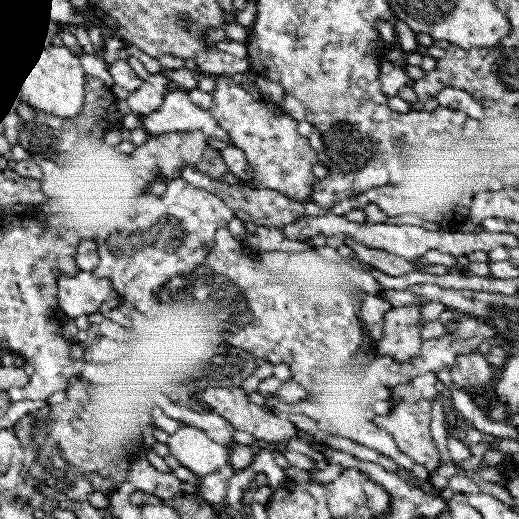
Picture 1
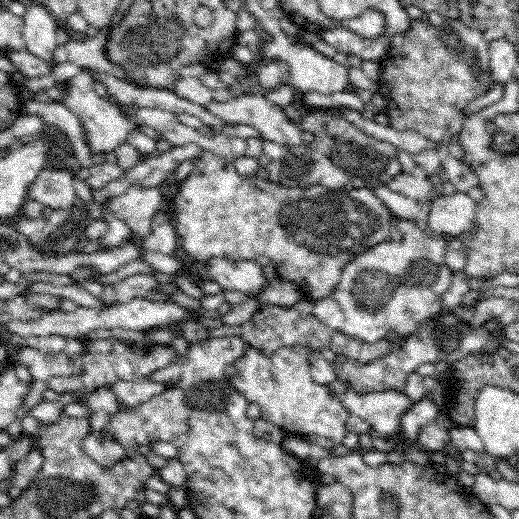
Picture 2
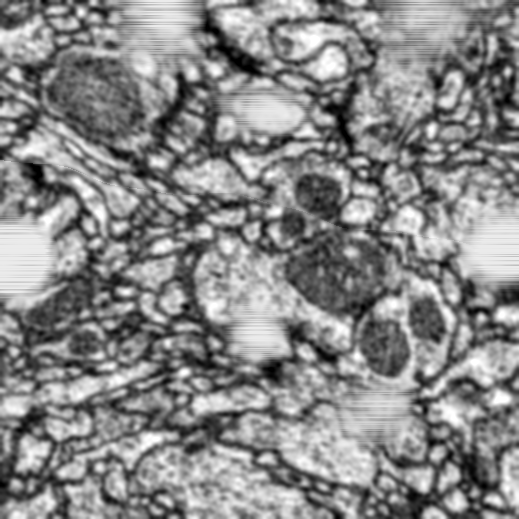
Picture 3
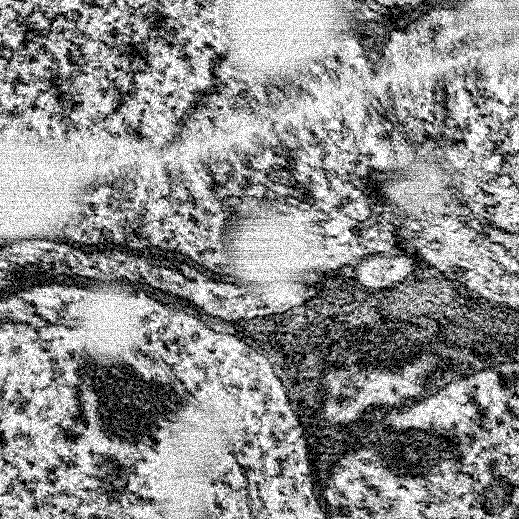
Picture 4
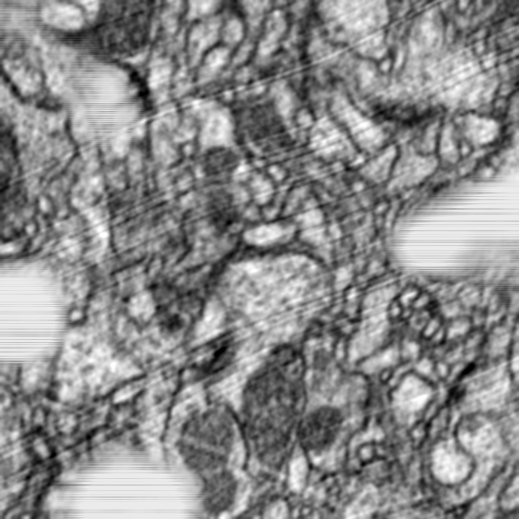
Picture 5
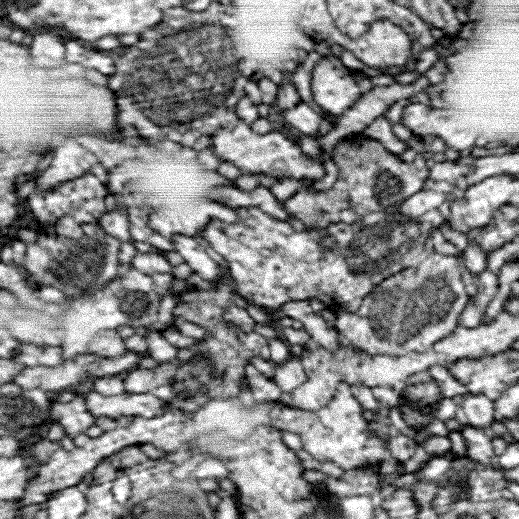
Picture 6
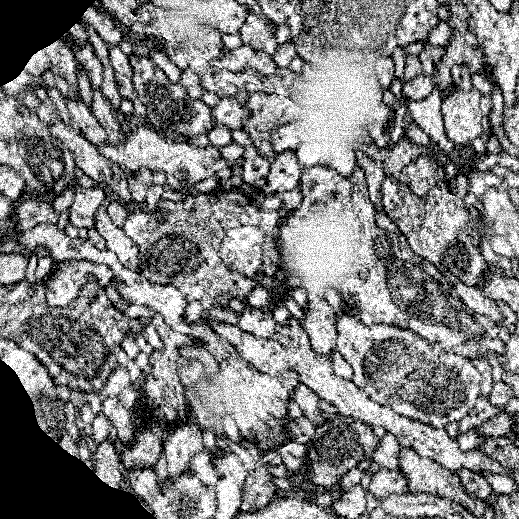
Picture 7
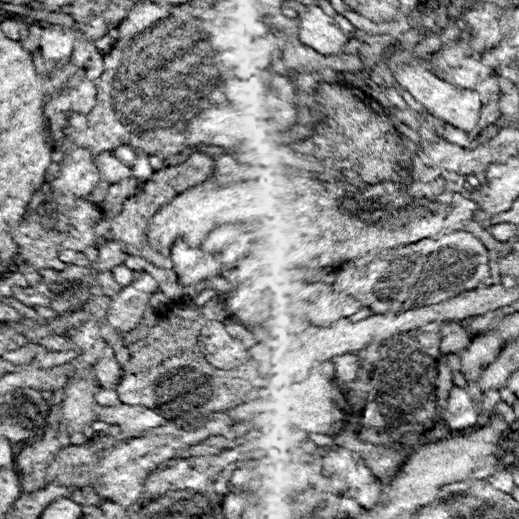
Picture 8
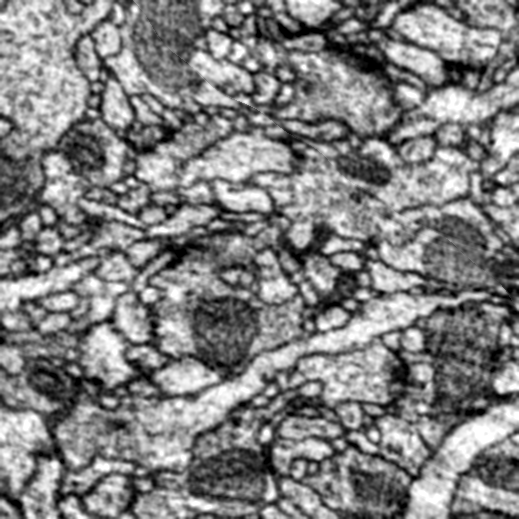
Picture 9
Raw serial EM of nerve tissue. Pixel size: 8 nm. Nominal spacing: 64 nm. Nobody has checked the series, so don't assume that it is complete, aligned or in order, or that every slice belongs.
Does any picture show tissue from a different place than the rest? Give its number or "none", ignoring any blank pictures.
4

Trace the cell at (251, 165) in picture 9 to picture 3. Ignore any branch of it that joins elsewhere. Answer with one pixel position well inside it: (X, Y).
(152, 273)

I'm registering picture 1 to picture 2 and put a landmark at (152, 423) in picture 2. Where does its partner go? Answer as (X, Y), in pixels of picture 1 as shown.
(407, 129)

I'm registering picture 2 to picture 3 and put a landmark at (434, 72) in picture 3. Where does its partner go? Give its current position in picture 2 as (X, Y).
(481, 51)

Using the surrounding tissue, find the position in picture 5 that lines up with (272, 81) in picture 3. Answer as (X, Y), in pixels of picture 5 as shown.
(439, 406)

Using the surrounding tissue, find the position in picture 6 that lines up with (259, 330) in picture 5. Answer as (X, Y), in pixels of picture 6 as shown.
(306, 270)

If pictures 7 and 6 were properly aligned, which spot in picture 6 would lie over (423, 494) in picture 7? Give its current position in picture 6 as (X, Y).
(507, 390)

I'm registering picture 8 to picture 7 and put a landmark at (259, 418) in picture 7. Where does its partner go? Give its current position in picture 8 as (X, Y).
(329, 411)

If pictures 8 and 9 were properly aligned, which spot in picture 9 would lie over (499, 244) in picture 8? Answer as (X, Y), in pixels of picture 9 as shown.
(500, 211)

